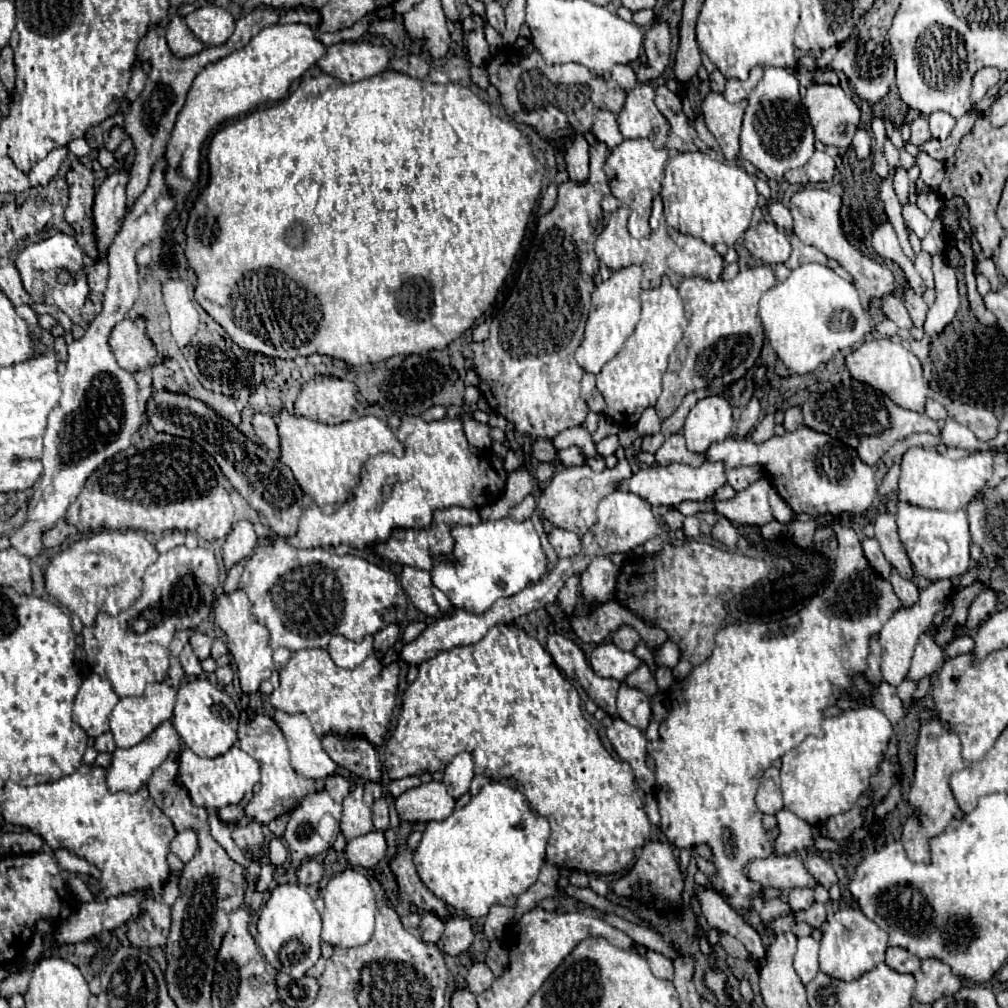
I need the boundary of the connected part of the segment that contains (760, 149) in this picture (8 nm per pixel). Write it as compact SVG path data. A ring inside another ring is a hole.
M766 68L764 78L748 98L740 132L740 158L752 162L770 180L780 182L786 170L804 166L812 154L814 130L804 104L800 104L796 76L784 68Z

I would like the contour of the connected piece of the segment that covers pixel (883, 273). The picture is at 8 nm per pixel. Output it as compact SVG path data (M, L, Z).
M816 188L798 190L790 200L794 232L804 244L810 244L810 246L816 246L818 250L822 250L828 258L834 258L852 276L854 286L860 294L862 308L868 310L868 304L872 298L882 298L886 294L898 294L902 288L896 284L896 278L888 266L868 258L866 254L862 254L856 246L852 246L846 240L846 236L842 232L842 224L840 224L840 214L838 214L840 206L842 206L840 196L832 194L828 190L816 190Z

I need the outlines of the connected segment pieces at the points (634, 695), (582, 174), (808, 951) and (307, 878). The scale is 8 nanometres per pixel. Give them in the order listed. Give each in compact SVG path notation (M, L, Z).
M622 684L618 692L618 716L644 732L652 718L650 698L642 690Z
M574 136L572 146L566 150L566 170L570 180L582 184L588 178L588 142L584 136Z
M812 936L797 939L797 951L793 966L804 984L812 982L814 974L818 974L818 942Z
M314 858L304 860L302 866L300 866L300 870L298 870L298 880L304 886L318 884L322 880L322 864L318 864Z

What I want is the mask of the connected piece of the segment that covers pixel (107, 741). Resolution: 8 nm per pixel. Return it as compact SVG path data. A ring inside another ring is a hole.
M104 732L102 736L98 736L96 742L94 742L94 748L96 748L98 752L114 752L114 750L116 750L116 744L114 744L112 734L110 734L110 732Z

